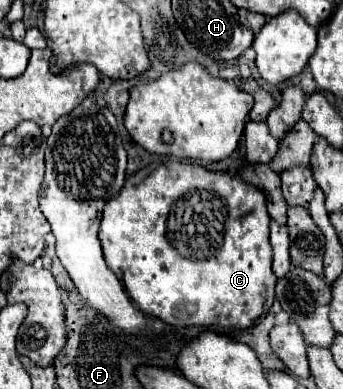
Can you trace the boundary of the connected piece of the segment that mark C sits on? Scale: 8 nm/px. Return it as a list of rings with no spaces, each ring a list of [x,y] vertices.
[[[166,161],[148,165],[126,179],[122,191],[104,207],[98,237],[106,265],[118,269],[118,277],[140,311],[172,327],[222,325],[248,329],[274,303],[276,275],[272,273],[270,222],[266,197],[256,187],[194,163]]]

